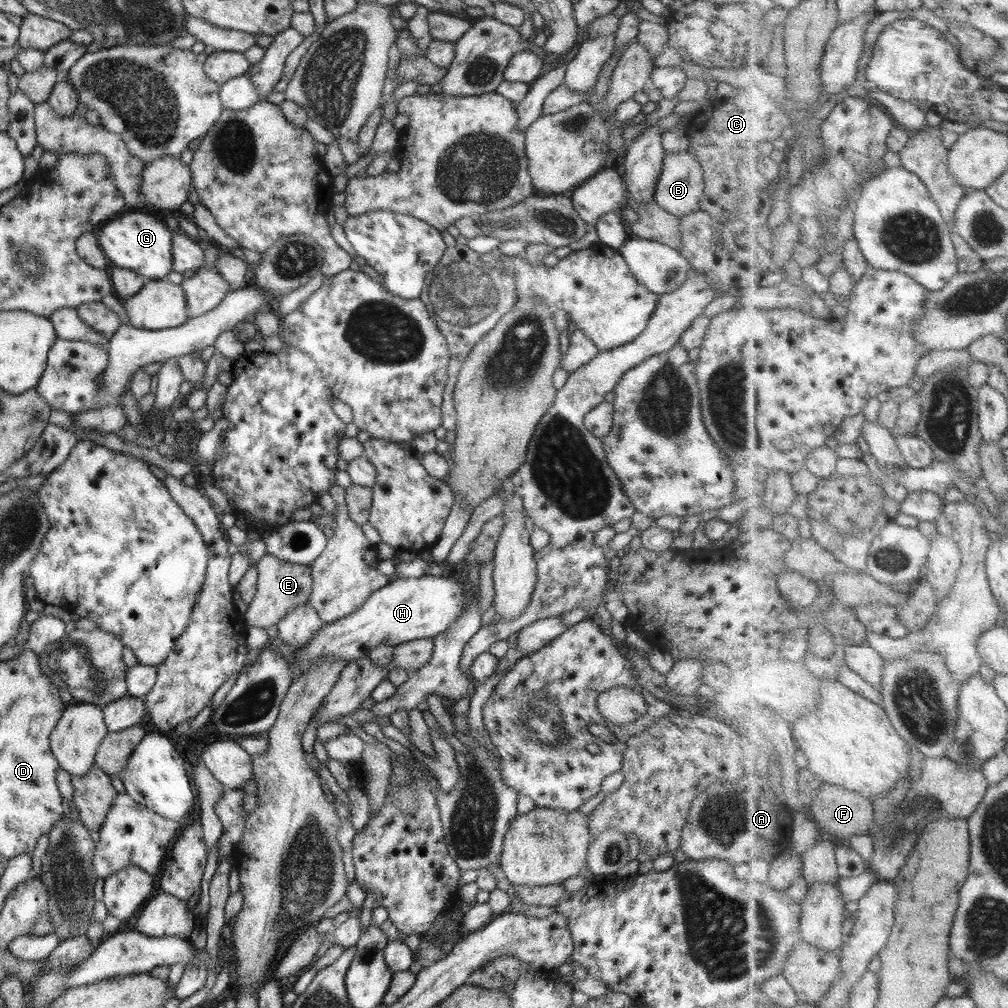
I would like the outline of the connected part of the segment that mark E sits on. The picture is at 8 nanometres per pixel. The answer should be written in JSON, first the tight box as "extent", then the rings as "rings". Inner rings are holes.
{"extent":[243,554,313,628],"rings":[[[266,554],[255,564],[255,568],[258,570],[257,592],[243,614],[248,628],[274,626],[288,611],[292,611],[292,608],[308,603],[313,586],[308,565],[280,561],[276,556]]]}

